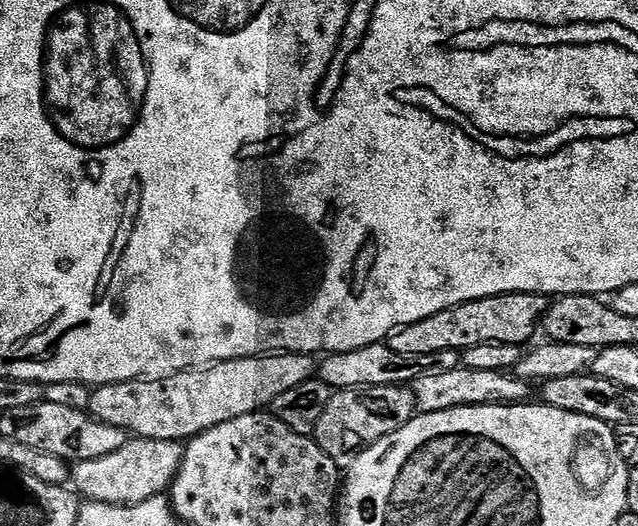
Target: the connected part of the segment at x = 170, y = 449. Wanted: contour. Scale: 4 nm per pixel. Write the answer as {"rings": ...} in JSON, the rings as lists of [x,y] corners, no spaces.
{"rings":[[[131,437],[114,452],[108,452],[106,456],[88,458],[83,462],[74,462],[72,466],[72,486],[83,499],[92,502],[104,502],[117,506],[131,506],[137,502],[143,502],[149,498],[157,498],[165,495],[174,483],[174,477],[182,463],[182,442],[173,442],[171,438],[139,438]]]}

